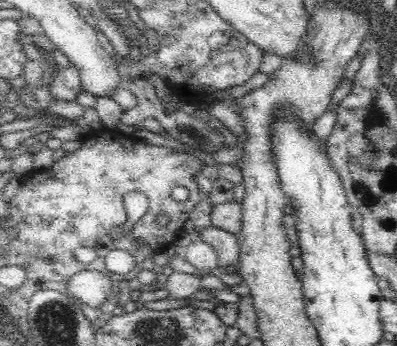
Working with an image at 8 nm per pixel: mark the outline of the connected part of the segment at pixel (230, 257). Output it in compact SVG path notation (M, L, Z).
M212 224L210 230L201 231L194 232L194 238L210 245L216 251L220 266L239 266L239 243L236 235Z

